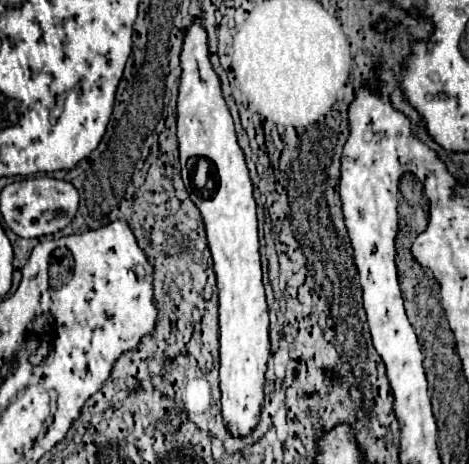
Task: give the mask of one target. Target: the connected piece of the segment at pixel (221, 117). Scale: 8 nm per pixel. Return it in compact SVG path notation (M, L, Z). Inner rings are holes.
M195 16L189 24L183 48L179 56L181 76L179 76L179 96L177 96L177 142L179 142L179 156L189 156L187 162L181 166L181 176L185 188L199 208L205 230L209 250L215 262L217 274L217 288L219 288L219 328L221 328L221 372L219 372L219 388L221 388L221 414L227 426L227 432L233 438L249 436L261 418L263 408L263 386L265 386L265 372L267 360L271 356L271 342L269 342L269 310L265 302L265 288L263 288L263 272L261 272L261 256L259 256L259 240L257 240L257 206L253 198L253 182L249 176L249 168L245 164L245 156L241 146L237 144L235 128L231 112L225 104L219 76L215 74L209 48L207 48L207 32L201 24L201 16Z

